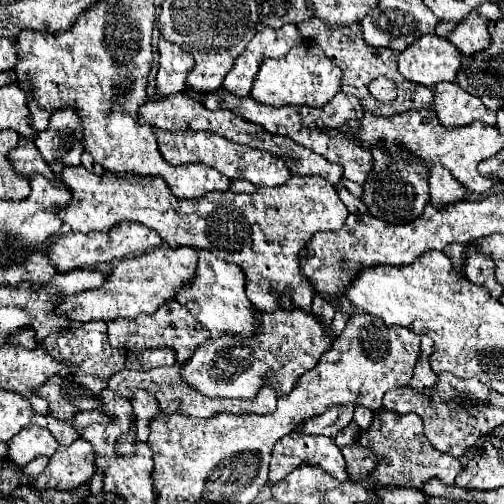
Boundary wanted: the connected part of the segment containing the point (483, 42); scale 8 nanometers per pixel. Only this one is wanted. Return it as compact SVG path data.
M484 3L468 21L462 21L450 35L448 41L460 49L462 55L474 55L478 51L488 49L490 45L490 33L486 29L486 19L498 19L502 17L496 3Z

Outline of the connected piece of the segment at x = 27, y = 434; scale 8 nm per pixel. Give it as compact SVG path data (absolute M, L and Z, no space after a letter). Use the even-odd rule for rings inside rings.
M30 425L8 441L9 458L16 461L16 465L26 465L36 457L52 457L58 449L56 439L48 433L48 429L40 425Z

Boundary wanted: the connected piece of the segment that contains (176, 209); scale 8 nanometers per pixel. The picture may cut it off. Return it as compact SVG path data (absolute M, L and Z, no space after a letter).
M26 137L18 139L18 145L8 153L8 161L14 167L16 175L20 175L20 177L30 179L32 175L42 175L48 181L60 179L70 189L72 199L66 207L58 209L58 217L72 231L80 231L80 233L108 231L118 221L138 221L138 223L158 231L160 237L174 249L184 247L184 245L210 249L222 261L240 265L240 269L246 275L246 295L252 301L252 305L256 305L264 313L282 309L282 305L280 305L282 297L288 297L296 309L302 309L302 311L312 309L314 291L312 291L308 277L302 275L302 271L300 271L300 251L314 237L314 233L336 231L344 225L344 221L348 217L348 209L336 197L334 187L316 175L312 175L312 177L292 175L284 185L272 187L272 189L260 187L258 193L252 193L252 195L224 191L224 193L208 193L208 195L196 197L196 199L178 199L172 195L172 191L168 189L168 185L164 185L164 181L160 177L152 177L152 175L128 175L128 173L118 175L118 173L106 173L106 171L102 175L96 175L92 171L86 171L84 165L64 167L60 171L60 175L56 175L50 169L50 165L42 159L34 141L26 139Z

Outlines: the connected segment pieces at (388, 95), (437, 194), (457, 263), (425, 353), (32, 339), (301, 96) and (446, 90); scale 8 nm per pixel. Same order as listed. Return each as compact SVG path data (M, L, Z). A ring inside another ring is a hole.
M378 77L378 79L374 79L372 83L370 83L370 91L372 91L372 95L378 99L378 101L384 101L384 103L388 103L388 101L392 101L394 97L396 97L396 89L394 89L396 85L392 85L392 81L388 81L386 77Z
M434 165L430 167L430 193L432 193L432 205L448 205L462 201L466 195L466 189L448 173L448 169Z
M450 243L444 247L444 255L452 261L454 271L464 275L464 263L466 263L466 249L460 243Z
M422 335L420 359L418 359L418 365L414 369L414 379L410 381L410 385L414 385L418 391L430 389L436 381L436 373L430 367L430 355L432 355L432 341L426 335Z
M22 329L22 333L16 333L16 335L8 337L6 343L26 347L26 349L36 349L38 347L38 339L36 339L36 333L32 329Z
M302 41L300 45L290 49L288 55L278 59L268 59L260 65L250 95L256 101L272 107L282 107L282 105L324 107L338 91L342 91L340 67L334 65L314 41Z
M438 83L432 87L434 111L446 129L470 125L472 121L496 124L496 113L484 107L484 103L466 93L458 83Z

